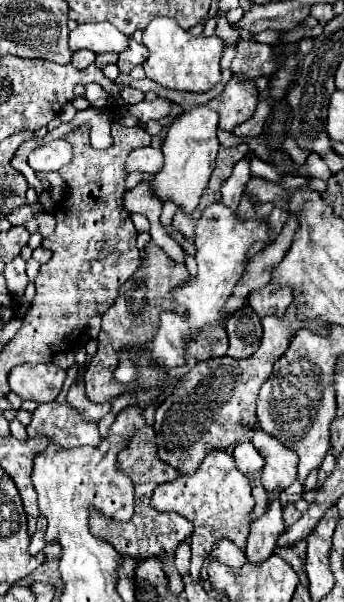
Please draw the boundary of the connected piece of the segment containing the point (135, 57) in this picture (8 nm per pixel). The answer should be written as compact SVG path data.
M129 39L129 49L127 49L127 51L123 51L123 53L119 55L117 67L119 67L119 71L121 71L121 73L125 73L125 75L127 75L133 67L137 67L137 65L145 63L145 61L147 61L147 57L149 57L147 47L145 47L145 45L141 45L141 43L135 43L133 39Z

